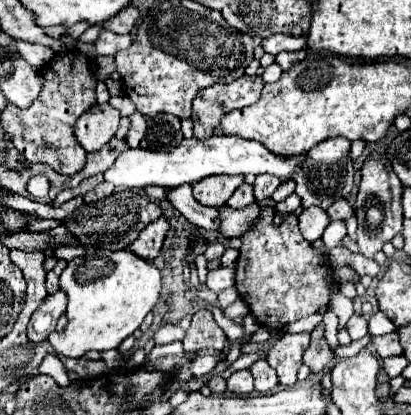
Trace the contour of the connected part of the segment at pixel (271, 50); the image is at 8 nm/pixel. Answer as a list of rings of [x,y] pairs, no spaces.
[[[272,34],[270,38],[262,38],[260,44],[262,44],[264,52],[276,56],[276,54],[280,54],[284,50],[288,50],[288,52],[290,50],[294,50],[294,52],[302,50],[306,46],[306,40],[304,38],[290,38],[288,34]]]

